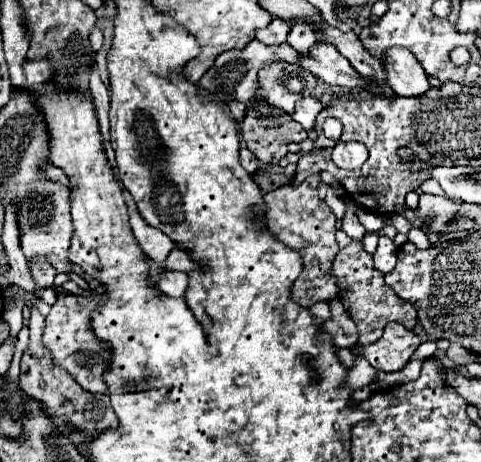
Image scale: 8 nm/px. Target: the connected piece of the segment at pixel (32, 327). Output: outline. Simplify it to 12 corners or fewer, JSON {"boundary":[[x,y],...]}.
{"boundary":[[29,318],[21,390],[93,436],[115,428],[107,394],[85,392],[51,362],[45,318]]}

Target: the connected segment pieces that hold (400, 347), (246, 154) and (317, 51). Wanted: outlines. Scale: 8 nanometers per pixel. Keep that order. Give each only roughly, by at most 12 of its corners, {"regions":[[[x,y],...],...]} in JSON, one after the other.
{"regions":[[[389,322],[377,342],[359,346],[375,370],[397,372],[421,340]],[[241,146],[241,166],[253,174],[259,160]],[[325,42],[301,60],[325,84],[365,86],[345,56]]]}

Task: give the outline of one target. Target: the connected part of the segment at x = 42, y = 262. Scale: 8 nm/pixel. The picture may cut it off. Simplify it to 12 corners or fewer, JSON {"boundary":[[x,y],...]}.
{"boundary":[[45,258],[31,262],[37,286],[53,286],[57,270]]}

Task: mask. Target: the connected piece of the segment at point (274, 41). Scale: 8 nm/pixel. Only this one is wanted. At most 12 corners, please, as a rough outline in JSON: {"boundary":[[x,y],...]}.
{"boundary":[[275,18],[257,30],[255,40],[267,46],[285,42],[291,26]]}

